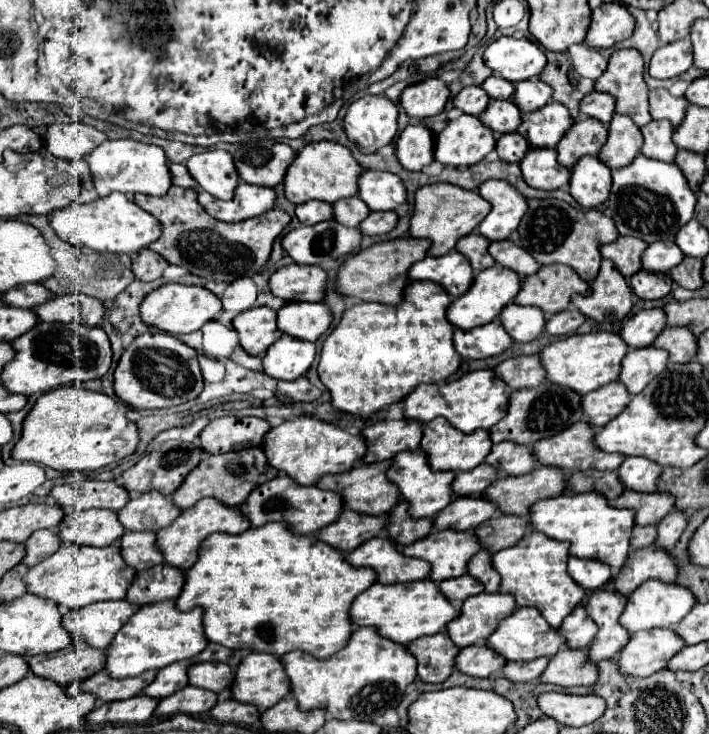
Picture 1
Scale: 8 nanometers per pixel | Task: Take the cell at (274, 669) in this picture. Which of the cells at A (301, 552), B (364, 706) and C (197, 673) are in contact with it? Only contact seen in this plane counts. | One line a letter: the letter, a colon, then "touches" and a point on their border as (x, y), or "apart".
A: touches (265, 652)
B: touches (285, 673)
C: touches (233, 678)

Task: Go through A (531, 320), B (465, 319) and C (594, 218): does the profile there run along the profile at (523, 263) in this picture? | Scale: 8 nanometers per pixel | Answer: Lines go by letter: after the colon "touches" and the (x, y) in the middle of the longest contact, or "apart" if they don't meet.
A: apart
B: touches (509, 268)
C: touches (529, 253)

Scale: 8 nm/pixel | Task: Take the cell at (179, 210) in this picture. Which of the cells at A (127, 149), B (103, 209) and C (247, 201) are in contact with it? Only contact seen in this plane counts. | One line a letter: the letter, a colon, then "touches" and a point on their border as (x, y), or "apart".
A: touches (152, 194)
B: touches (151, 214)
C: touches (224, 220)

